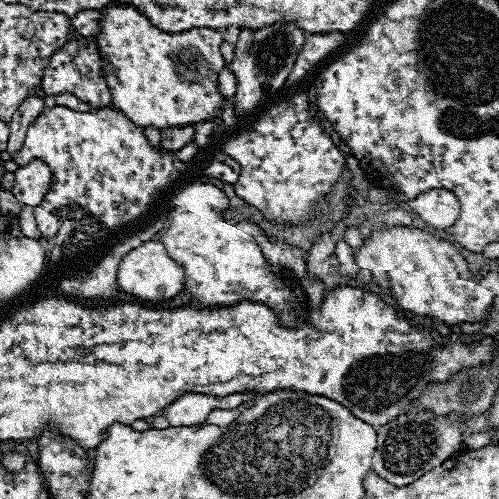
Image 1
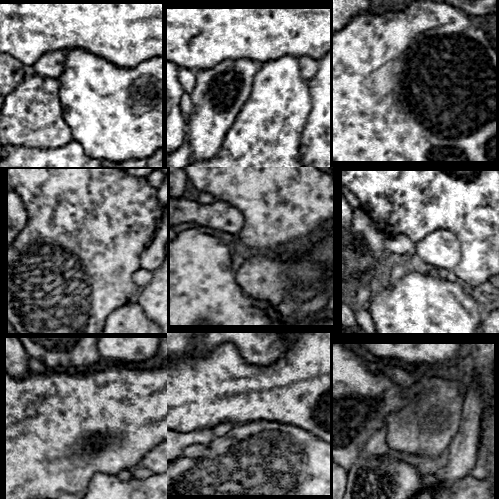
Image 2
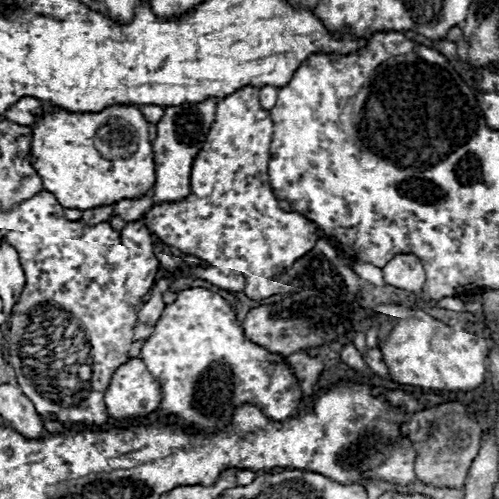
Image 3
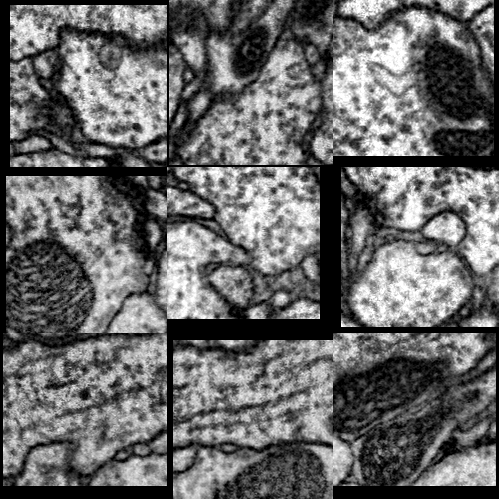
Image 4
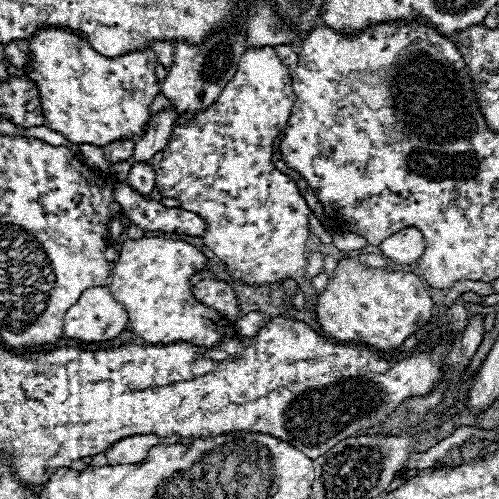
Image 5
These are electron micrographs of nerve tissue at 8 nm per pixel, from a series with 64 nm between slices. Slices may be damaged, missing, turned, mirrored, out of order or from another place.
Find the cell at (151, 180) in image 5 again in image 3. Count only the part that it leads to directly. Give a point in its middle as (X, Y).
(136, 236)

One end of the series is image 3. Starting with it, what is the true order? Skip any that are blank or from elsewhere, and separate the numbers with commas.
3, 2, 1, 5, 4

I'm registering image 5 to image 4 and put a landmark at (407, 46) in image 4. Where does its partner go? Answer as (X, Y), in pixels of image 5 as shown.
(387, 62)

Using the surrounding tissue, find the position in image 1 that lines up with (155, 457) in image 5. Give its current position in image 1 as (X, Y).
(217, 419)

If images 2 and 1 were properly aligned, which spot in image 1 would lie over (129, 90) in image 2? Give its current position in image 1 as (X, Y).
(172, 57)

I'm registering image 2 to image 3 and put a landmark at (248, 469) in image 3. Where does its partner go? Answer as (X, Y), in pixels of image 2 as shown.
(225, 419)

